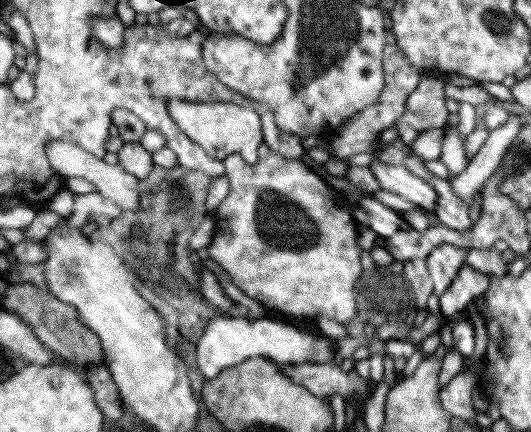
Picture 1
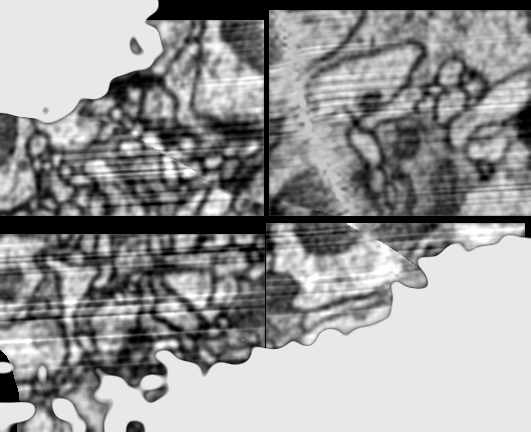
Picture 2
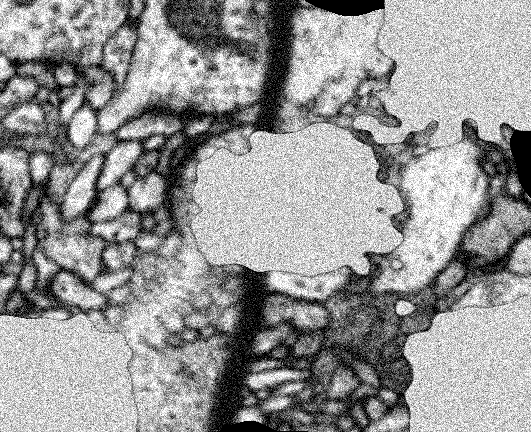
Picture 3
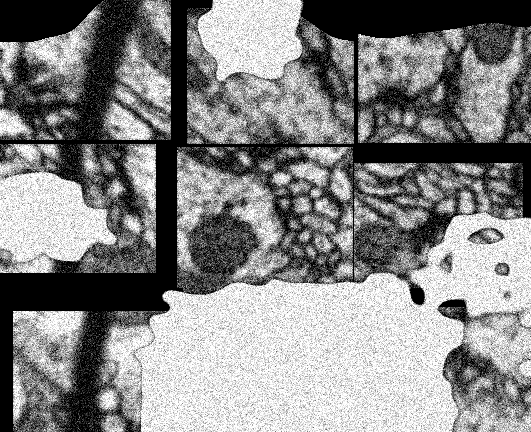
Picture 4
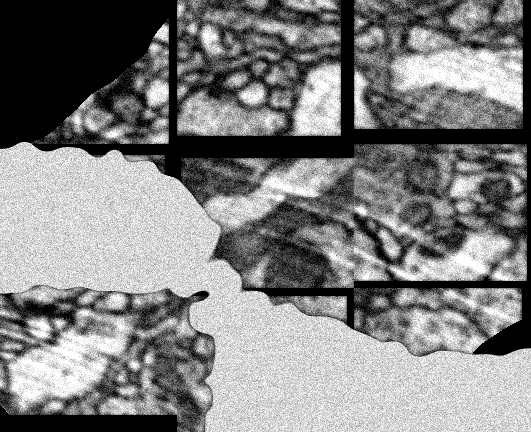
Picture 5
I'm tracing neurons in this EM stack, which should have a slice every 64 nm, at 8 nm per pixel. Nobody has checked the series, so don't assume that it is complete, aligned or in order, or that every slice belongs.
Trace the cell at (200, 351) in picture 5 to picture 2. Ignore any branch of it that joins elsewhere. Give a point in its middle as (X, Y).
(226, 288)

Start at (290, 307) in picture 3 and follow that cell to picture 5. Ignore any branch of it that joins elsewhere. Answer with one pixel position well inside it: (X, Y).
(284, 99)

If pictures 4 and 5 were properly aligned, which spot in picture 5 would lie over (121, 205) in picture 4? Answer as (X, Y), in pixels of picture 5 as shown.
(360, 206)

